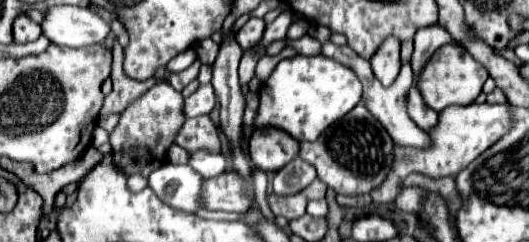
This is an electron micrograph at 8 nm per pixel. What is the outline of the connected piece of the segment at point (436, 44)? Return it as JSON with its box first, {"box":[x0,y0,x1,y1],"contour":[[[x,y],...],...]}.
{"box":[412,26,452,80],"contour":[[[428,26],[428,28],[420,28],[414,36],[414,54],[412,54],[412,70],[414,70],[414,80],[420,76],[420,70],[424,68],[424,64],[428,62],[428,58],[442,46],[452,42],[450,34],[440,26]]]}

